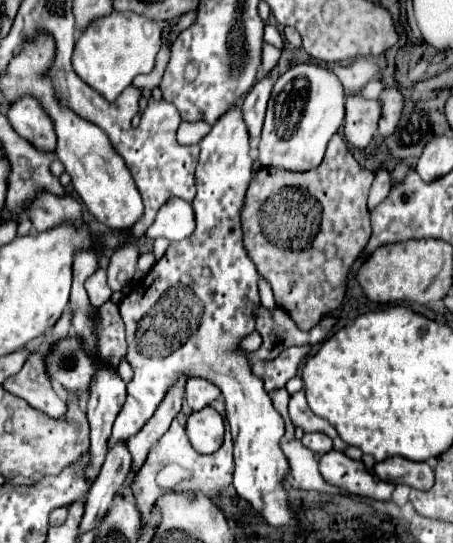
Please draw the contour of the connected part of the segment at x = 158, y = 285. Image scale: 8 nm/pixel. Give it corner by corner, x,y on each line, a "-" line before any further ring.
240,107
228,109
222,119
212,125
212,131
200,141
200,163
196,169
196,199
192,201
196,213
196,231
178,243
172,243
166,255
152,267
152,271
132,287
132,291
120,301
120,315
126,323
128,355
126,361
134,369
134,379
128,383
128,399
114,423
108,447
118,441
132,437
142,429
142,425
154,415
158,403
164,399
166,389
184,371
188,375
206,377
220,387
224,395
226,419
234,435
234,489
242,499
246,499
272,527
298,527
296,513
290,509
288,493
284,489
284,479
288,473
286,455
280,449
280,439
284,435
284,419
272,407
262,381
250,373
246,361
246,351
238,347
240,339
254,331
256,309
260,305
258,297
258,271
250,261
246,249
242,247
242,227
240,211
244,207
246,189
250,185
252,171
250,157
250,135
246,133
246,123
242,121

